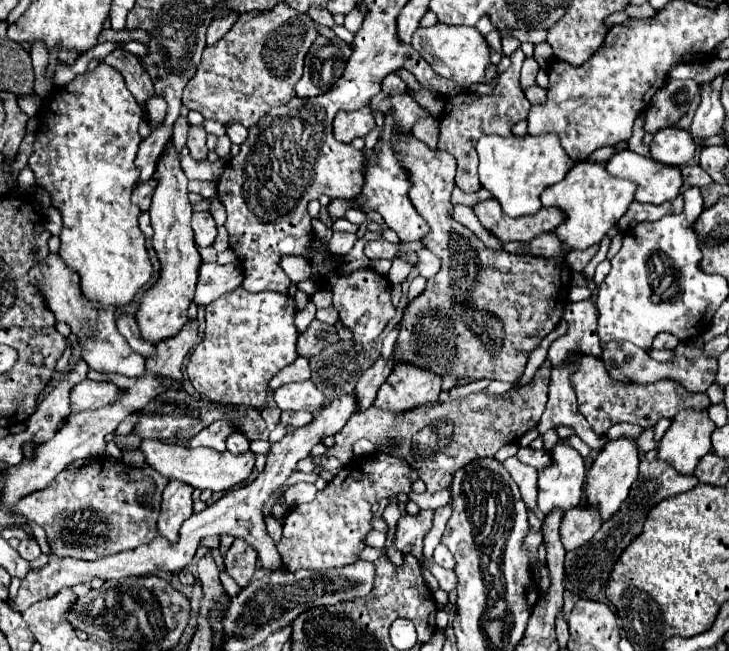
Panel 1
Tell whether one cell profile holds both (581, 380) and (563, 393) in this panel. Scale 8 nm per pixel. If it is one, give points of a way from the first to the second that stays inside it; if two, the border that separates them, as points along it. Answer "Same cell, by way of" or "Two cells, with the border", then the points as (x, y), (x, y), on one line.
Two cells, with the border (567, 361), (567, 364), (574, 368), (570, 381), (577, 397), (578, 411), (584, 415), (590, 427), (596, 433), (605, 434)

